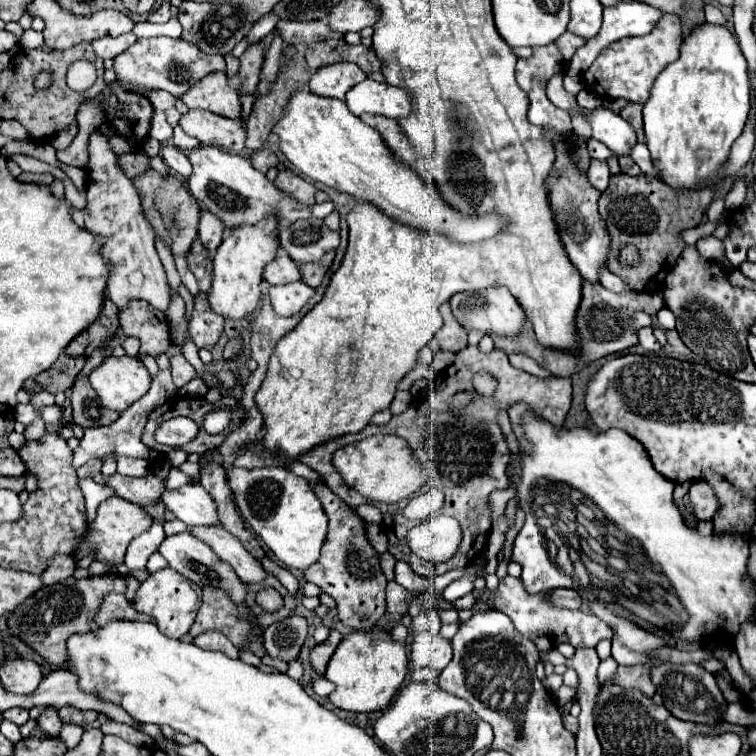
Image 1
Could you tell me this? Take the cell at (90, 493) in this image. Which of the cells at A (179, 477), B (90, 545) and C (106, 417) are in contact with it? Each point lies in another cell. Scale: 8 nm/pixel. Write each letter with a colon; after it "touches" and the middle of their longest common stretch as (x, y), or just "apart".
A: apart
B: touches (98, 506)
C: apart

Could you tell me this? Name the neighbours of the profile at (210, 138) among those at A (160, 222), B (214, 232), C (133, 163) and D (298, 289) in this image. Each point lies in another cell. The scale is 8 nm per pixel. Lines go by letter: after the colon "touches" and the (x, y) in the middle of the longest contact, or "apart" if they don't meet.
A: apart
B: apart
C: apart
D: apart

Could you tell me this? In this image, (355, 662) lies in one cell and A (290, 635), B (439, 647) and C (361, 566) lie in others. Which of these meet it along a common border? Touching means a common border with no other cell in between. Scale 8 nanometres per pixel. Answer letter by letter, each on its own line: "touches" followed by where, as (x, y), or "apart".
A: apart
B: touches (408, 656)
C: touches (363, 630)

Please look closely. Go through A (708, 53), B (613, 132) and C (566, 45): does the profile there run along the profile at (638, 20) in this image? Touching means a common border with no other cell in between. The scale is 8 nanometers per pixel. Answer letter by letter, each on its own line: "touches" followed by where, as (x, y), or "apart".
A: apart
B: apart
C: touches (577, 50)

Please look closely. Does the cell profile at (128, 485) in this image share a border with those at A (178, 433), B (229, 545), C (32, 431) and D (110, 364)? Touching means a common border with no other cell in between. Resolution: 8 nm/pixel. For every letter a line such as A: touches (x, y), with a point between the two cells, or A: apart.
A: apart
B: apart
C: apart
D: apart

